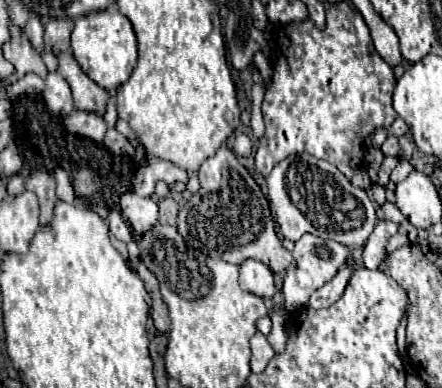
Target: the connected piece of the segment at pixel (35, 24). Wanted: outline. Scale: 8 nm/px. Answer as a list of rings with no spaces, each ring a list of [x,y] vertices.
[[[31,16],[25,24],[25,34],[31,38],[31,44],[37,48],[37,52],[43,52],[43,24],[39,16]]]

